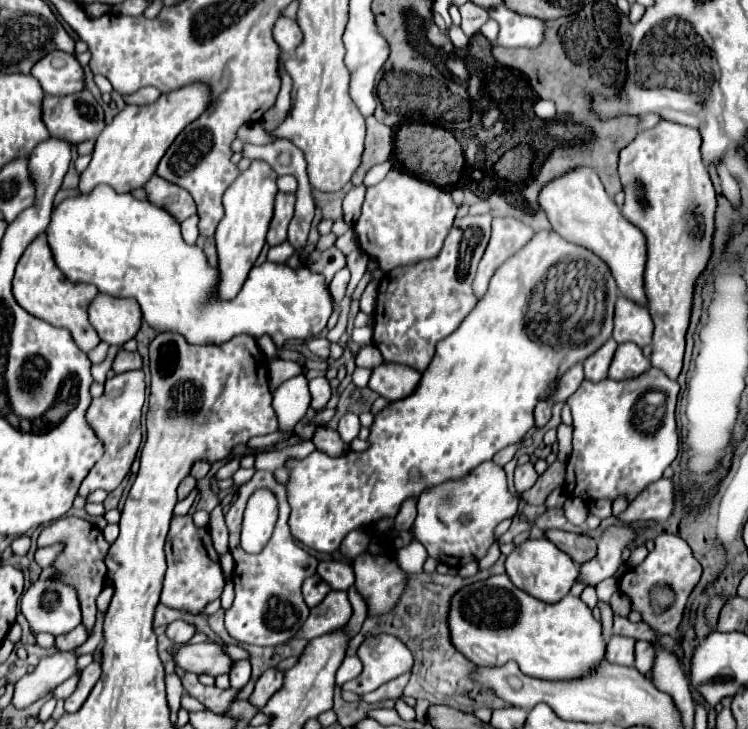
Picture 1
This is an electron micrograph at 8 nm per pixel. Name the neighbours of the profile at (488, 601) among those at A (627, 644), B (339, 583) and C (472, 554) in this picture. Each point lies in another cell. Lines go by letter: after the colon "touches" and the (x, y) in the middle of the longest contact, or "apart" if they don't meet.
A: touches (605, 649)
B: apart
C: apart

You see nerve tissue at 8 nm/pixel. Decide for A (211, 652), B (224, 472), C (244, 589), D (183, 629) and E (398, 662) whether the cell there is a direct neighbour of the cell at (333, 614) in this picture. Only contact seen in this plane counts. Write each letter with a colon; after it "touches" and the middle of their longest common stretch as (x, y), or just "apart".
A: apart
B: apart
C: touches (302, 624)
D: apart
E: apart

